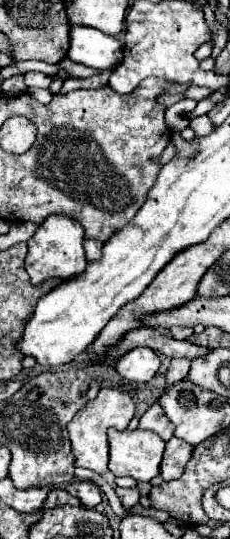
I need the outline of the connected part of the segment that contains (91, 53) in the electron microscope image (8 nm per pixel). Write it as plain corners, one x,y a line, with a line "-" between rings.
71,25
69,37
71,37
71,47
67,57
71,61
95,67
99,71
117,67
121,45
115,37
85,25

